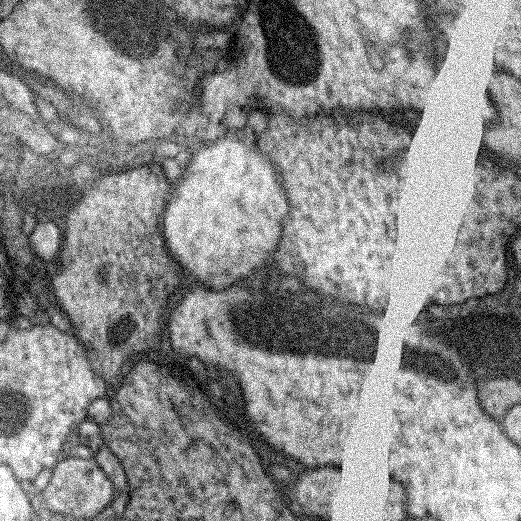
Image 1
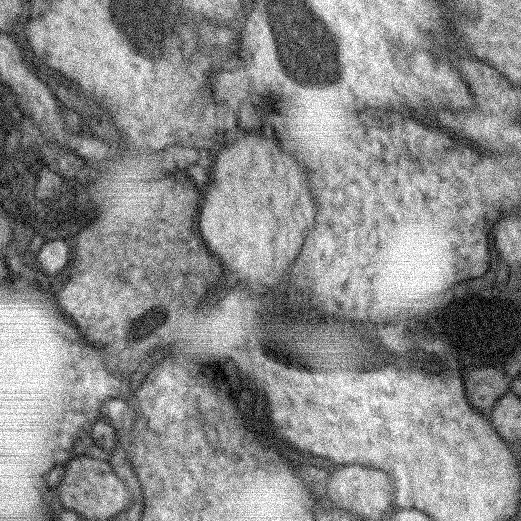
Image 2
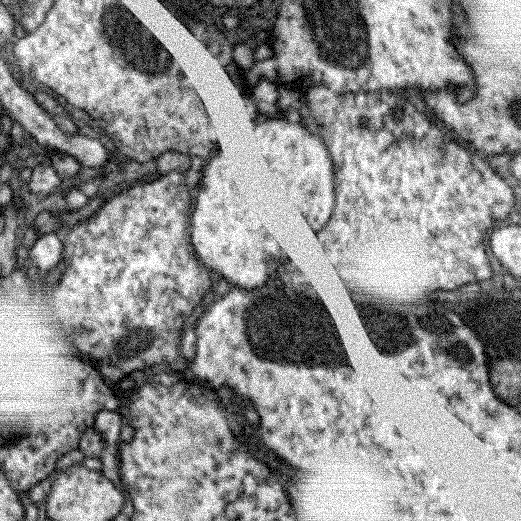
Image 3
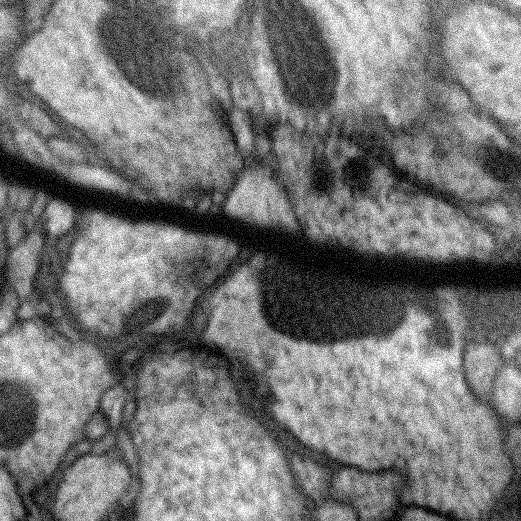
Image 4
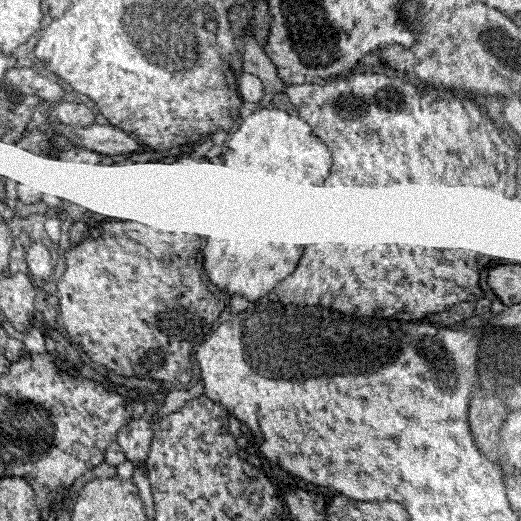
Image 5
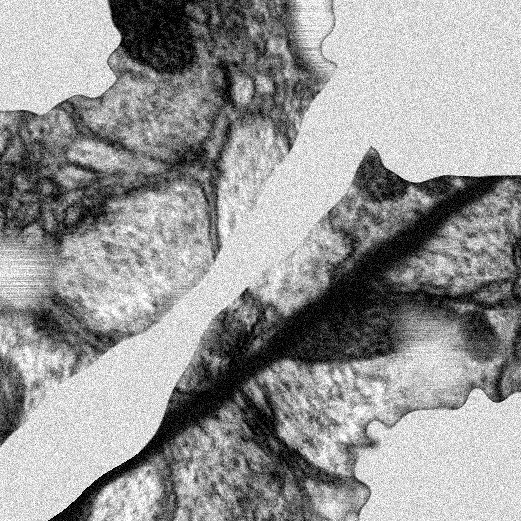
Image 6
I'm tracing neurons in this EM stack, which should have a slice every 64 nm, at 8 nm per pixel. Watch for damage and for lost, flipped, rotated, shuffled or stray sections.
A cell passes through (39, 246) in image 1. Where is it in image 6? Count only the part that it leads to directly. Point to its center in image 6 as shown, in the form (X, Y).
(33, 234)

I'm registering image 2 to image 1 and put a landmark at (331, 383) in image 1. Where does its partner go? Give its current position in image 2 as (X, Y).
(341, 392)

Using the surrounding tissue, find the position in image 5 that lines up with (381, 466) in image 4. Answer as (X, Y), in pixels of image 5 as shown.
(376, 497)

